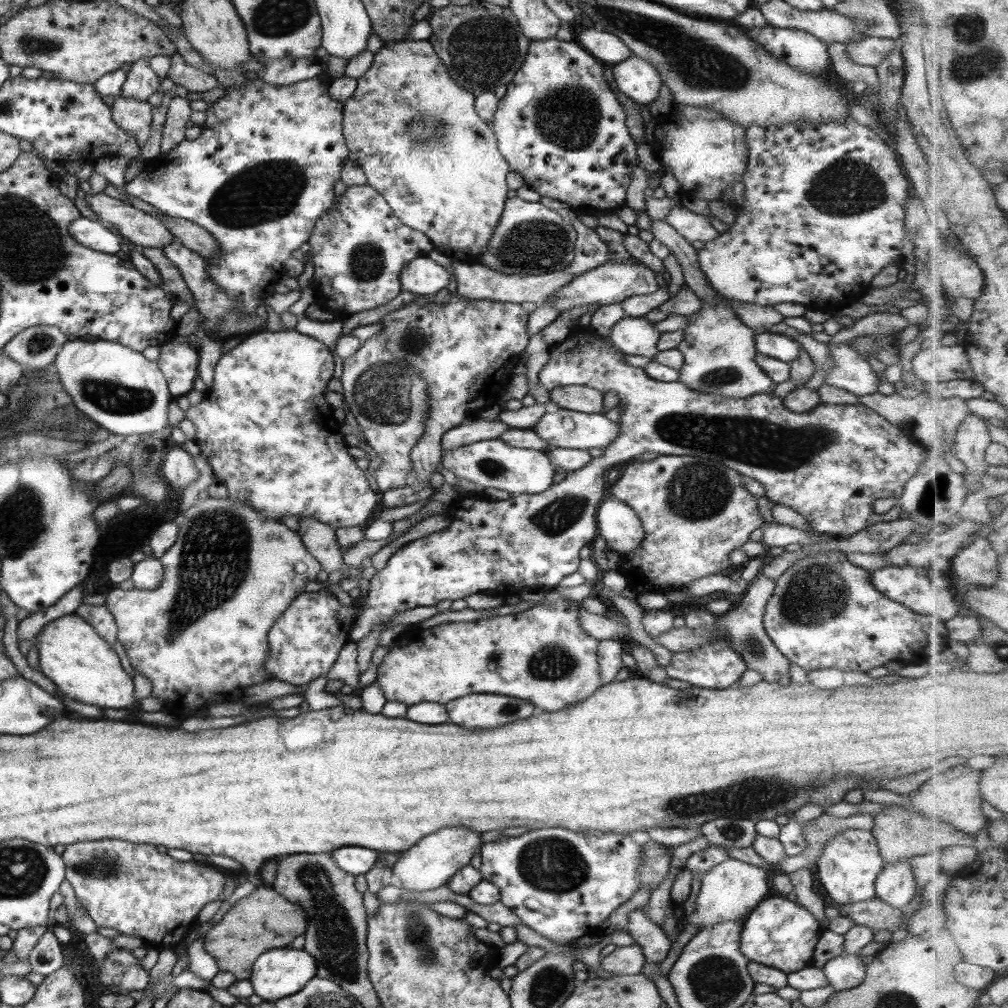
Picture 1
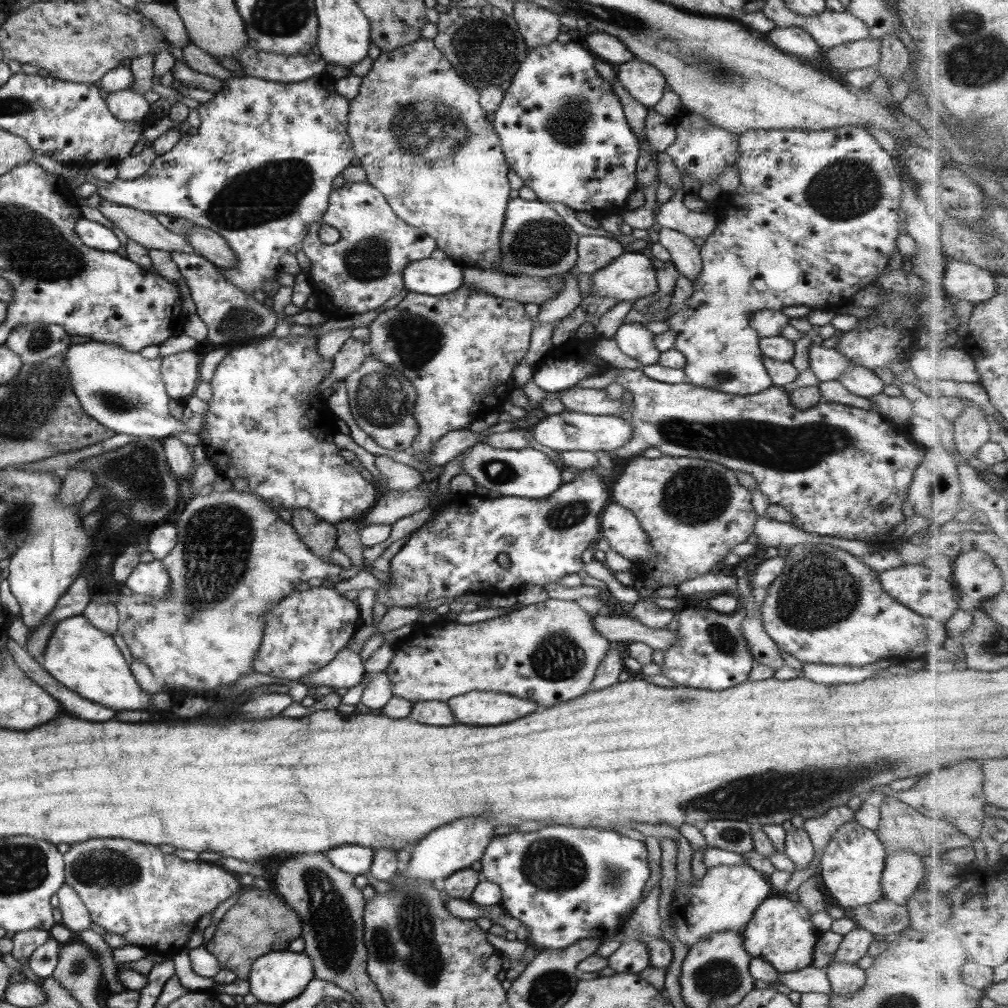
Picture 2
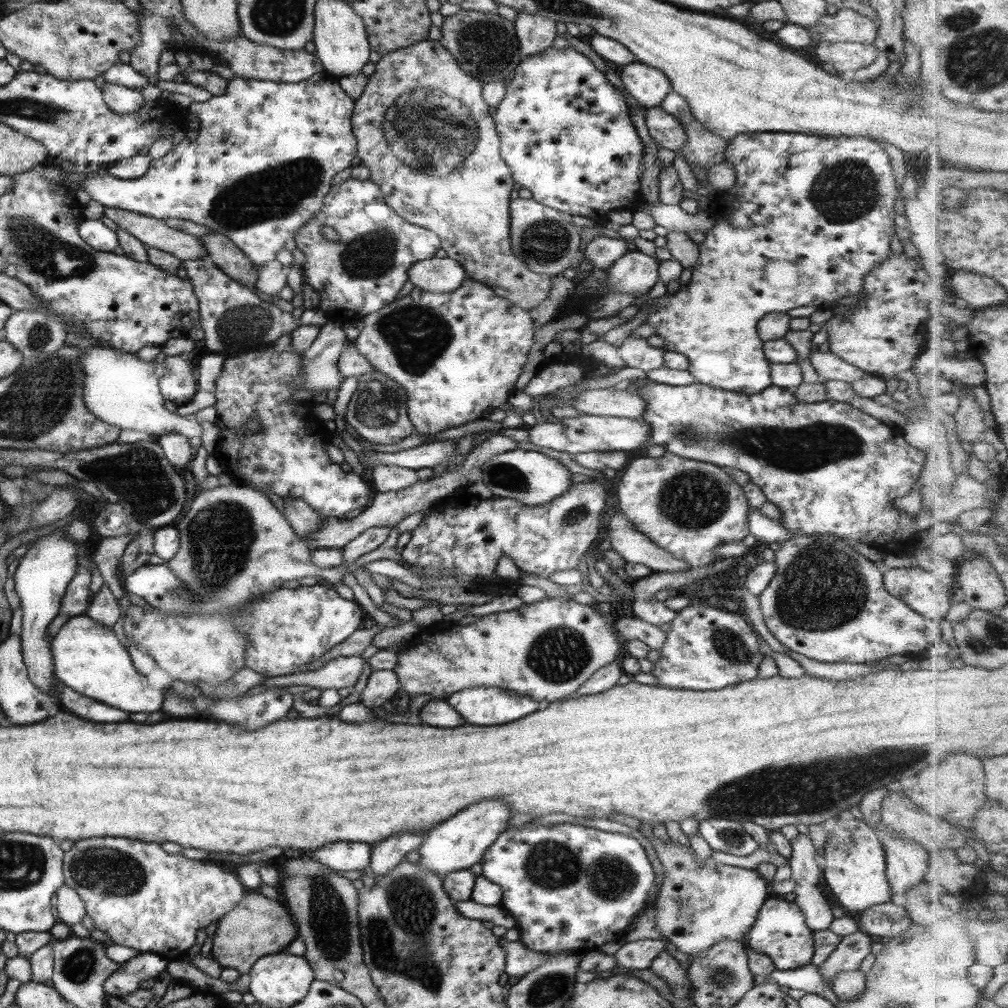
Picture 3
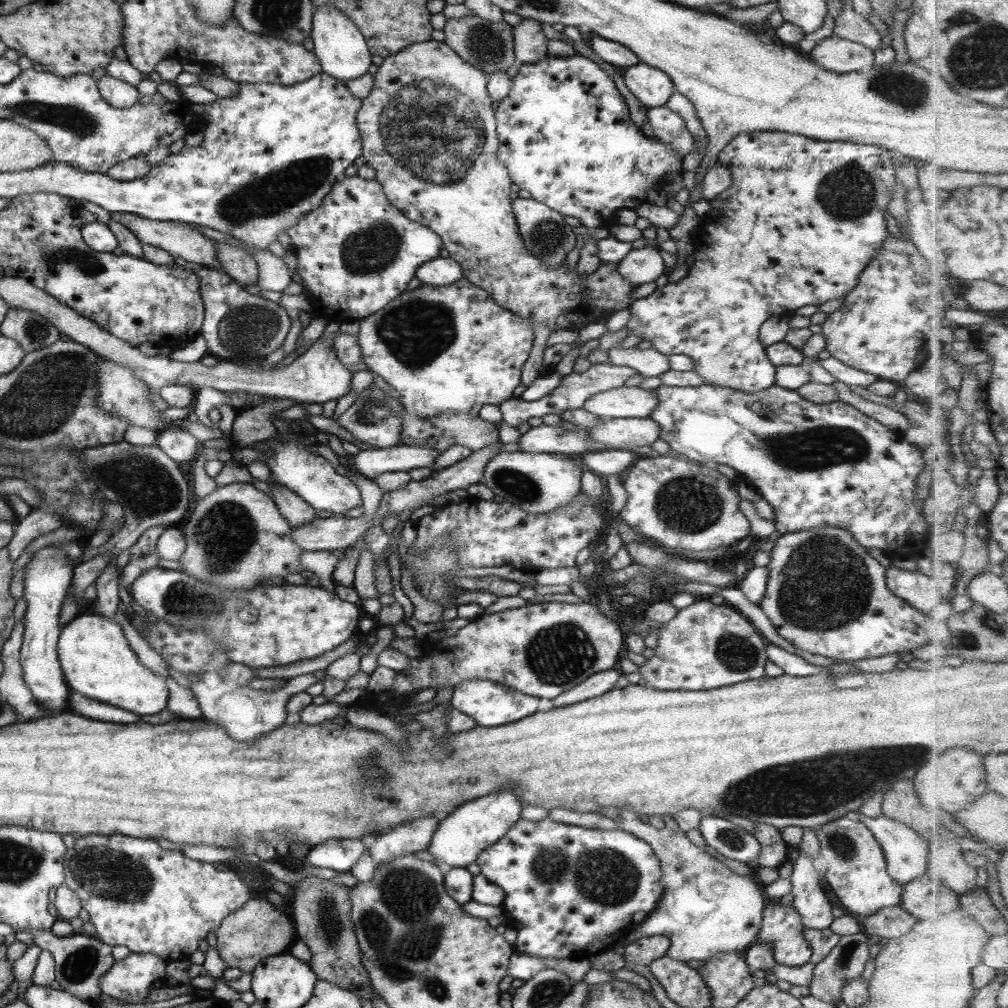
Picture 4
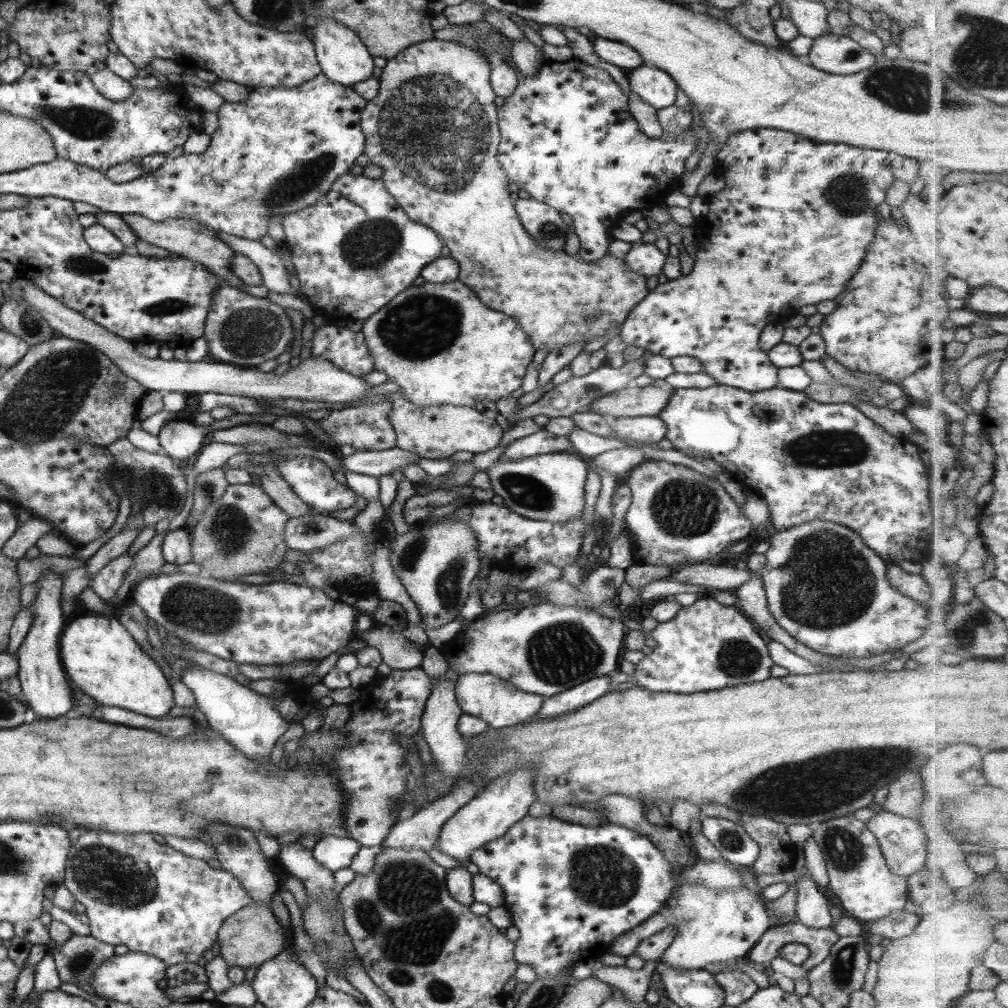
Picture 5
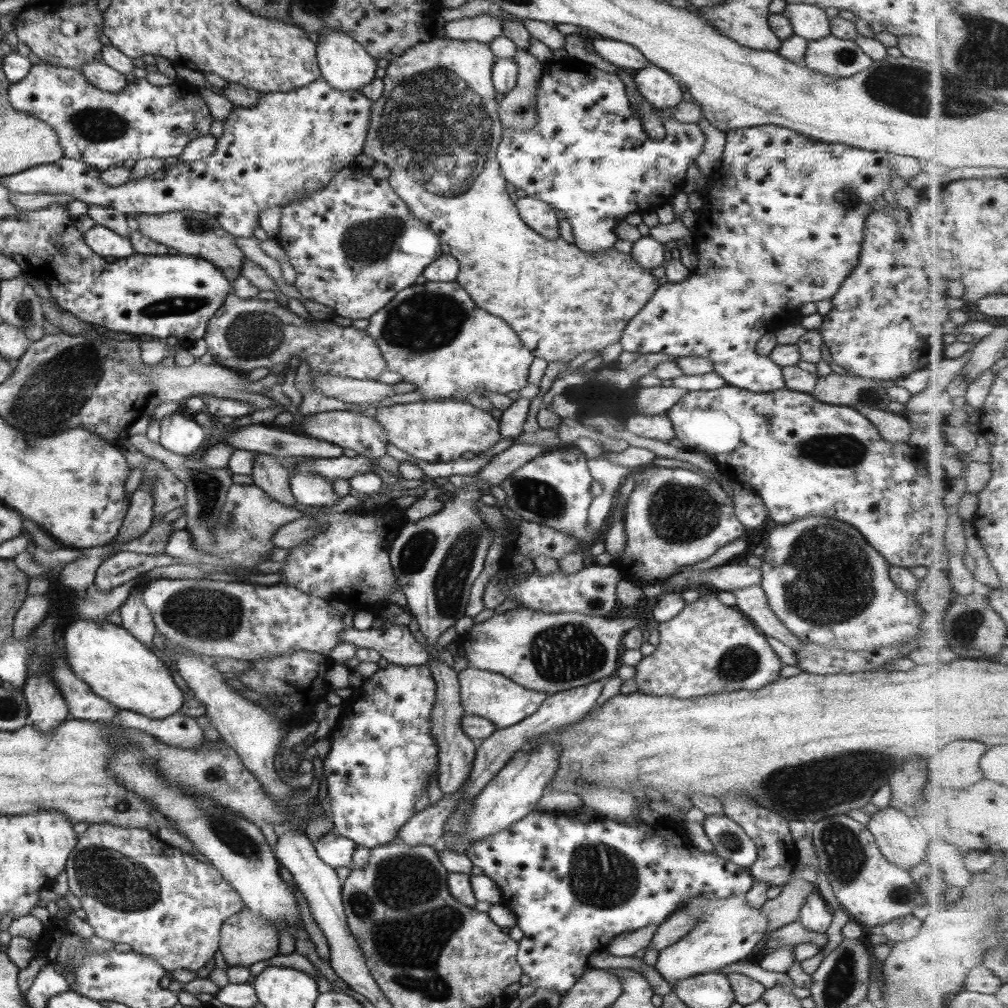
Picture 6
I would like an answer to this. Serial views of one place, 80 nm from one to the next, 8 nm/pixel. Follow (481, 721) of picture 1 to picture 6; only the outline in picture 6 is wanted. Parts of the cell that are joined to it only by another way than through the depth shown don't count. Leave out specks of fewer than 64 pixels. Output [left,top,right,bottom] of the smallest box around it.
[456,667,547,730]

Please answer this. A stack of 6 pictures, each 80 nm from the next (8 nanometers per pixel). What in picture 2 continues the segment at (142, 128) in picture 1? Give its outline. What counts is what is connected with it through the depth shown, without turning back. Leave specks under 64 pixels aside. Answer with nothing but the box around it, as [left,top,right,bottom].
[103,88,150,122]

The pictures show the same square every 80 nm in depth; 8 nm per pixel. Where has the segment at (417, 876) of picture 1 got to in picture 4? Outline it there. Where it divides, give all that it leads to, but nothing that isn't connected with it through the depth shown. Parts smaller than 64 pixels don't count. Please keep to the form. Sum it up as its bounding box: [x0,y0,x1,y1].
[427,790,521,872]

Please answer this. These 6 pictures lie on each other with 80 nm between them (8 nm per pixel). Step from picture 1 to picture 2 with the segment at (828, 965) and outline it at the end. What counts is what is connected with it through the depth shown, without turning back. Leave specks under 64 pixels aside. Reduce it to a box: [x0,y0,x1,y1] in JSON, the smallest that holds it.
[825,961,866,994]

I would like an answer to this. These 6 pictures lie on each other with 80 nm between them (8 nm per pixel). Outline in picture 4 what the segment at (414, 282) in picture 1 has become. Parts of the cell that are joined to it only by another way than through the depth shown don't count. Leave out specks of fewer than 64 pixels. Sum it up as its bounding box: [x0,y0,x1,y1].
[414,257,462,286]

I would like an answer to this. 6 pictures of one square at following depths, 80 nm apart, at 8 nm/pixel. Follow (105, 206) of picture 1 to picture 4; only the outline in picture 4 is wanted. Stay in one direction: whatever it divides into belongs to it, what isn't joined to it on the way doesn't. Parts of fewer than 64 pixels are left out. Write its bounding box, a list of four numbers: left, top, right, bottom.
[109,213,220,270]

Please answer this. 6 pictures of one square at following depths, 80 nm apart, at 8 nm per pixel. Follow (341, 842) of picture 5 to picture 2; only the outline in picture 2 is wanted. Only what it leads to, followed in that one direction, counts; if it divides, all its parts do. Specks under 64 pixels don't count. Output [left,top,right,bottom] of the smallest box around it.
[323,844,374,877]

